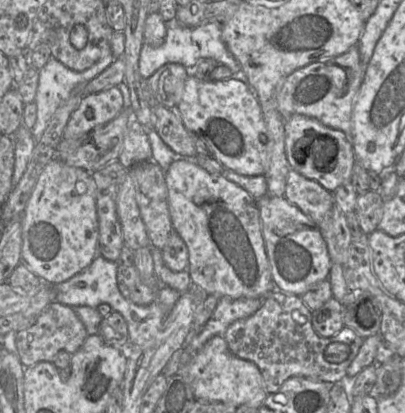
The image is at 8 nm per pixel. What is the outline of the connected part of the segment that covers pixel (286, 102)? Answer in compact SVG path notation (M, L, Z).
M358 45L337 57L299 68L280 84L277 95L279 111L285 119L294 114L316 119L325 126L344 132L351 139L353 104L362 84L365 68L361 63Z

